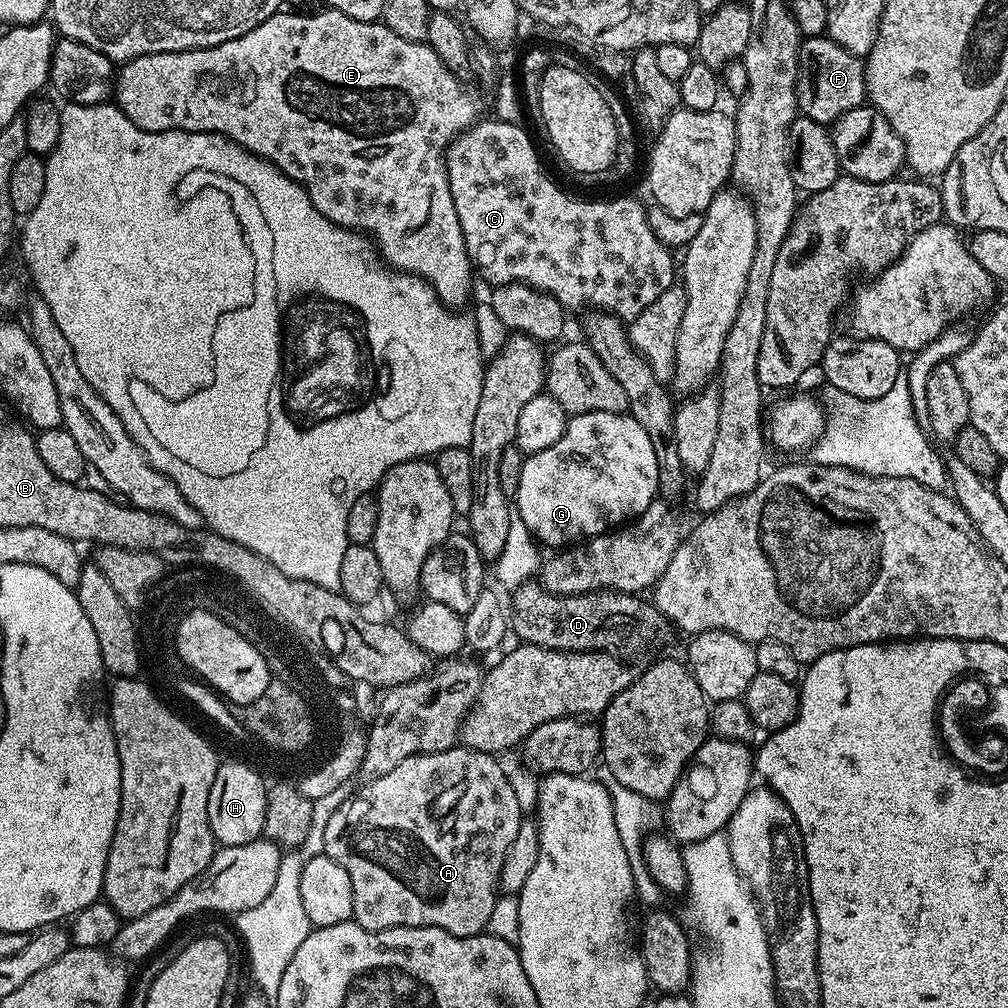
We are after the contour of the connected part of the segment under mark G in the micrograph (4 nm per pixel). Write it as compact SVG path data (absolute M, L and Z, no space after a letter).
M587 412L569 419L567 430L562 434L562 438L558 438L558 442L554 442L554 446L550 446L541 452L533 452L525 459L522 466L522 482L518 482L518 490L514 497L514 512L515 515L522 518L522 522L526 522L526 526L541 545L549 544L549 549L560 550L573 542L600 536L602 533L615 529L625 522L635 520L637 516L642 515L652 505L653 500L657 499L659 490L658 458L654 458L654 446L650 446L650 438L646 434L646 430L642 430L642 426L638 426L638 422L630 414L622 412Z

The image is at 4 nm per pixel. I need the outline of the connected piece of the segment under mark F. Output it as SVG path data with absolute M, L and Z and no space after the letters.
M828 35L804 36L800 41L798 74L796 75L796 106L801 116L809 116L825 126L836 123L846 110L854 110L865 103L868 95L864 77L865 61L850 54Z

